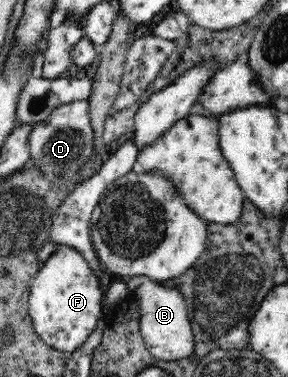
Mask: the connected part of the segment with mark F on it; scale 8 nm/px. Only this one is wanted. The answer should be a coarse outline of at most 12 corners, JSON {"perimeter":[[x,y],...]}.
{"perimeter":[[60,245],[29,286],[41,340],[69,357],[104,317],[88,261]]}

